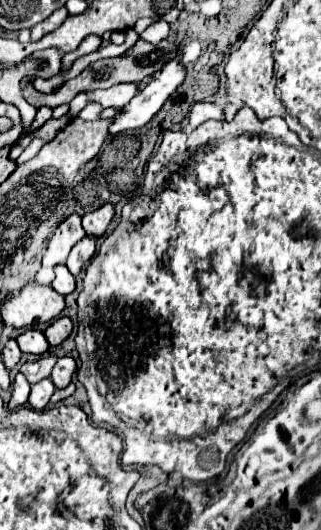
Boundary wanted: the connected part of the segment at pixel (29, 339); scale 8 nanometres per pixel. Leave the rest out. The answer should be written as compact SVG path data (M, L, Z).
M25 331L17 337L17 343L23 353L33 353L33 355L43 355L49 349L49 343L45 341L41 331Z

